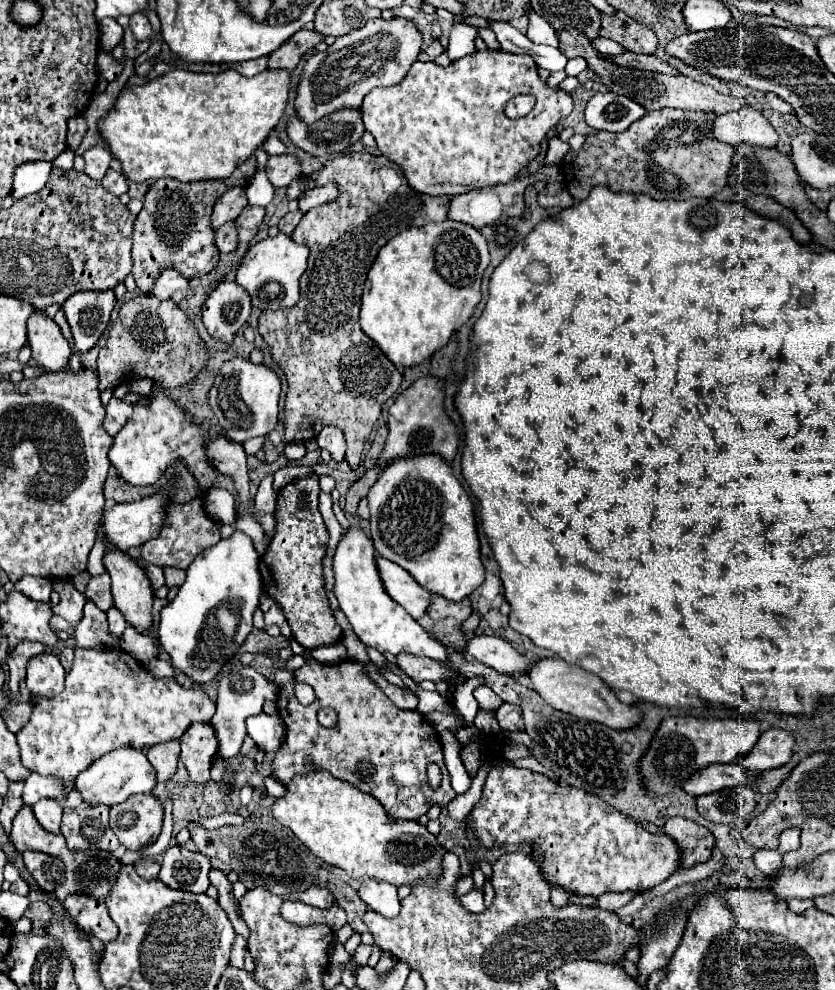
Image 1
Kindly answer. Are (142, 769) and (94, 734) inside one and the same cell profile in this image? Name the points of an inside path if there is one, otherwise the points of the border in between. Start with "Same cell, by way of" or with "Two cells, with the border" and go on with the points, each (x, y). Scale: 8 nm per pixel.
Two cells, with the border (75, 789), (76, 778), (90, 764), (99, 760), (104, 754), (123, 747), (132, 747), (145, 751)

